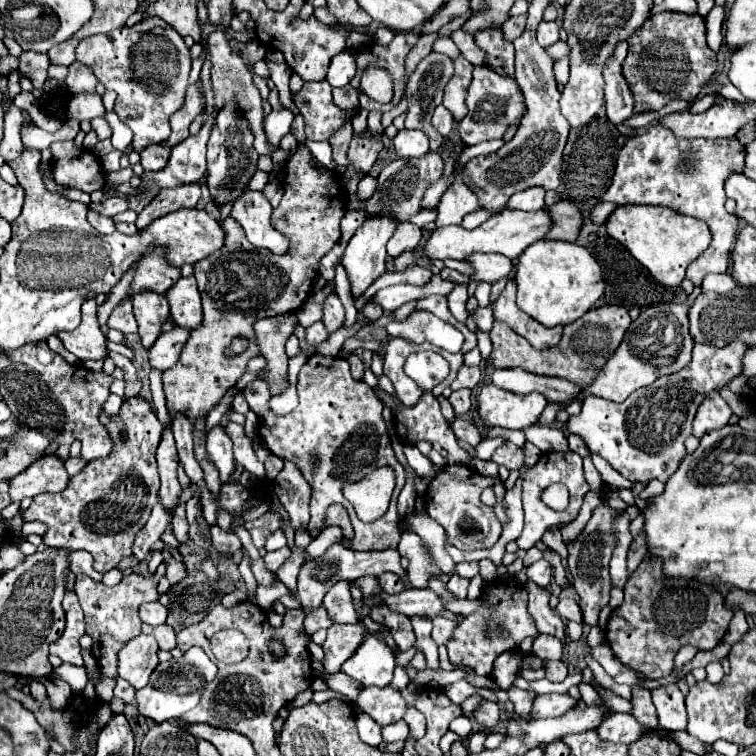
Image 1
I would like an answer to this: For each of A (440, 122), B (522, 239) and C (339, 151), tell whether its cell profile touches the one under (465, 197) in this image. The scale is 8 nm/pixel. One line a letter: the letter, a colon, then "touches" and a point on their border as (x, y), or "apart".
A: apart
B: touches (448, 225)
C: apart

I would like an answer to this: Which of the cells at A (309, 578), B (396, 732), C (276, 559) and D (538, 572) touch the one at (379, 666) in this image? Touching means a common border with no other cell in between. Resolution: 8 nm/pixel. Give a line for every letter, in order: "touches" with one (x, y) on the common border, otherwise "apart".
A: apart
B: apart
C: apart
D: apart

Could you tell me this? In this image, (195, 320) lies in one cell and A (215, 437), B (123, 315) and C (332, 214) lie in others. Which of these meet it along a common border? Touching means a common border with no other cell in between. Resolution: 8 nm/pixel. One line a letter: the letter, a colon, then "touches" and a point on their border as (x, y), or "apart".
A: apart
B: apart
C: touches (200, 302)

